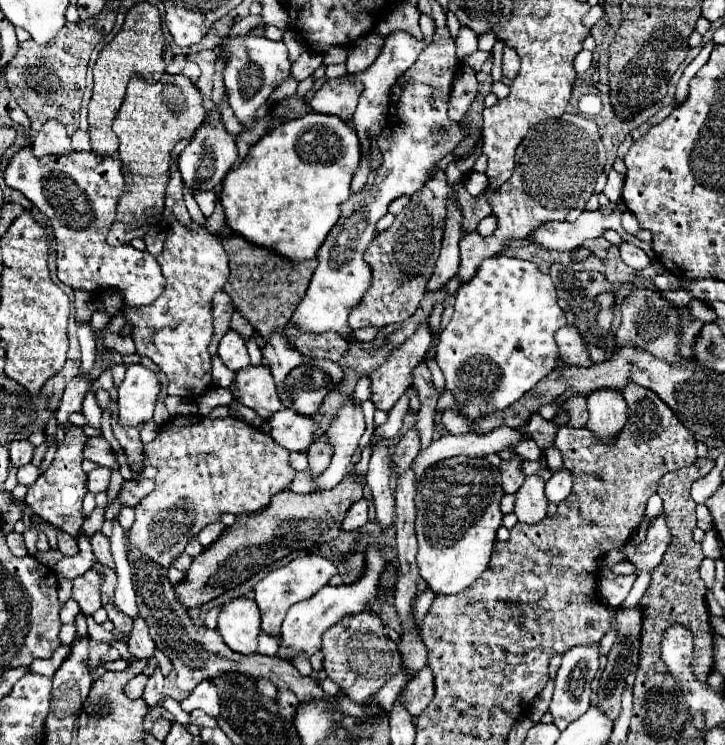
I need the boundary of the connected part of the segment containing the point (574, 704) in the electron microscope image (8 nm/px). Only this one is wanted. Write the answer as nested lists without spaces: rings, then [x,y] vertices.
[[[580,645],[580,647],[574,647],[564,653],[562,665],[560,665],[556,679],[554,679],[556,687],[554,687],[554,697],[550,703],[550,713],[552,713],[554,725],[558,729],[564,729],[566,725],[570,725],[574,719],[578,719],[590,707],[590,695],[592,695],[590,681],[594,679],[596,671],[598,671],[598,657],[600,657],[598,645],[590,645],[590,647]]]

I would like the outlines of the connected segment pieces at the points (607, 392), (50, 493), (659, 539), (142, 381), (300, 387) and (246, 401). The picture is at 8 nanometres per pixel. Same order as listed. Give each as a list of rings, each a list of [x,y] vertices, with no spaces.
[[[596,389],[588,395],[590,419],[586,427],[604,443],[610,443],[626,423],[626,401],[618,389]]]
[[[70,425],[64,437],[64,443],[58,447],[56,457],[46,473],[42,473],[26,493],[26,505],[34,509],[36,515],[40,515],[44,521],[52,523],[58,529],[64,529],[72,537],[78,535],[78,529],[82,525],[82,499],[86,495],[86,473],[82,471],[82,445],[86,443],[86,435],[82,433],[82,427]]]
[[[660,513],[650,523],[648,539],[638,549],[631,548],[628,544],[624,546],[627,560],[632,561],[638,571],[652,571],[662,561],[662,555],[670,541],[672,541],[672,533],[668,527],[668,519],[664,513]]]
[[[130,365],[124,381],[118,385],[118,423],[122,427],[136,427],[152,419],[158,397],[158,377],[138,365]]]
[[[306,359],[306,365],[292,371],[290,407],[302,415],[314,415],[326,393],[342,377],[344,373],[338,363],[326,359]]]
[[[248,365],[235,372],[235,385],[230,391],[242,405],[254,409],[262,419],[268,419],[274,411],[282,409],[282,401],[276,395],[276,383],[266,365]]]

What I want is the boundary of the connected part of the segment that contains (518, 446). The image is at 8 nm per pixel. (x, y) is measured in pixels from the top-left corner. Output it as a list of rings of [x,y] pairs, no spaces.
[[[506,425],[498,427],[498,429],[492,429],[488,433],[476,433],[476,431],[468,431],[468,433],[462,433],[462,435],[446,435],[446,437],[440,437],[436,441],[432,441],[426,449],[420,449],[420,453],[416,455],[414,463],[412,463],[412,471],[416,473],[416,481],[422,477],[422,473],[438,463],[440,459],[448,459],[448,457],[454,457],[454,455],[466,455],[466,457],[486,457],[486,455],[494,455],[502,449],[508,449],[520,457],[524,457],[526,461],[538,461],[540,455],[542,455],[542,449],[526,435],[522,435],[518,429],[510,429]]]

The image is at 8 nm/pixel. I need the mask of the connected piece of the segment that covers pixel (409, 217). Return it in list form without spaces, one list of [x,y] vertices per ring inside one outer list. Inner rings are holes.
[[[452,153],[440,161],[438,173],[412,197],[410,205],[396,215],[392,227],[376,234],[370,243],[370,249],[366,249],[366,261],[372,267],[372,283],[370,289],[362,295],[362,301],[354,307],[354,313],[350,313],[350,327],[358,329],[400,323],[410,317],[420,305],[440,253],[444,229],[444,199],[448,195],[444,171],[450,159],[454,159]]]

